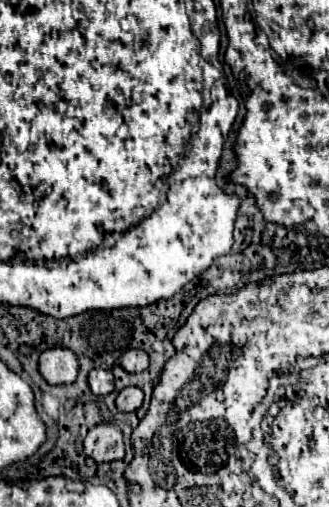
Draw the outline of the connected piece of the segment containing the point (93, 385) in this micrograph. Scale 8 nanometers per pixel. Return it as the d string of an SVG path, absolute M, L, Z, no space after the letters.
M94 368L88 374L88 386L96 396L106 396L114 390L114 376L108 370L102 368Z

